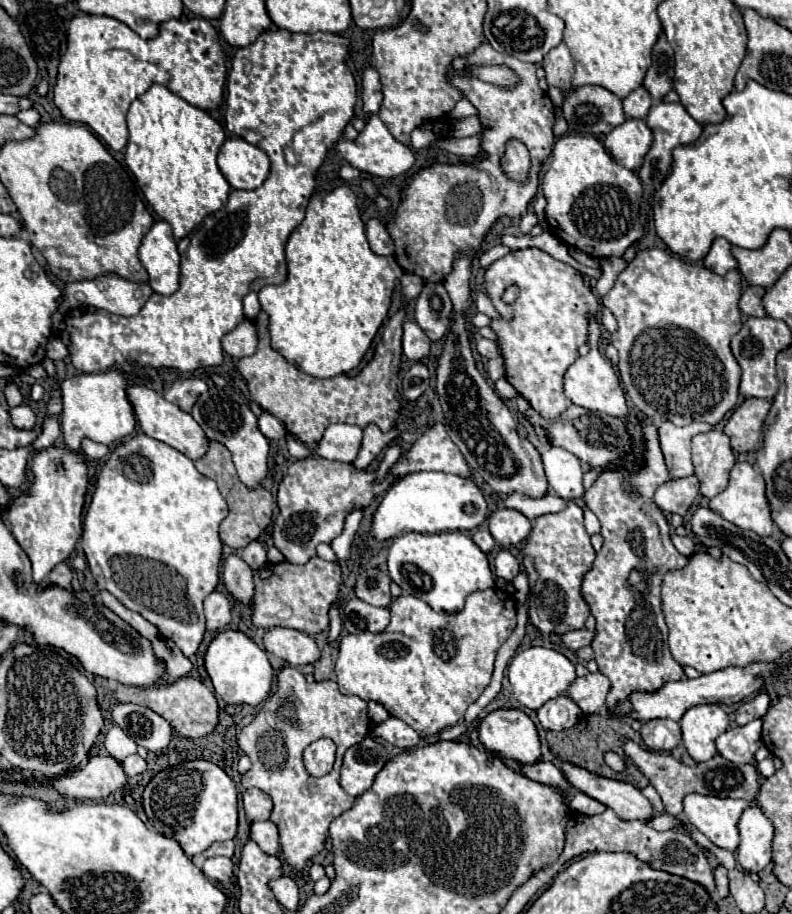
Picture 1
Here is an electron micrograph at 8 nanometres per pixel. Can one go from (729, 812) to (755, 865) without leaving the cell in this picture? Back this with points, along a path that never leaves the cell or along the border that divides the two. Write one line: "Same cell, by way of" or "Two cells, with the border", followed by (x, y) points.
Two cells, with the border (735, 853), (740, 841), (740, 833), (737, 827), (737, 823), (739, 817), (743, 814), (743, 811), (751, 803)

